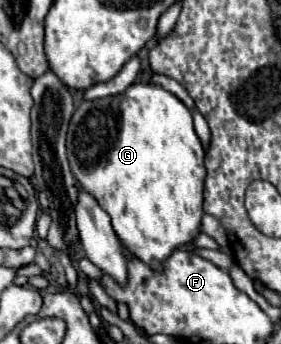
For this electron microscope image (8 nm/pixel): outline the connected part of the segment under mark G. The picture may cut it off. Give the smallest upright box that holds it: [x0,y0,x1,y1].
[67,83,205,271]

